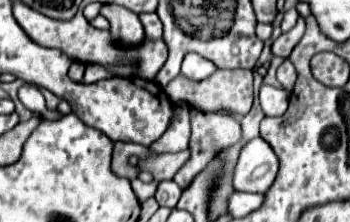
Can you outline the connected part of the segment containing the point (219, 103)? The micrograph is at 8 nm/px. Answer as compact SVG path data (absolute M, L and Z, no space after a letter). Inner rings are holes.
M242 69L216 71L214 75L210 75L202 81L192 81L184 75L178 75L164 89L172 101L188 103L188 105L196 107L198 111L228 111L228 113L239 113L244 116L251 110L254 101L253 78L252 71L242 71Z

